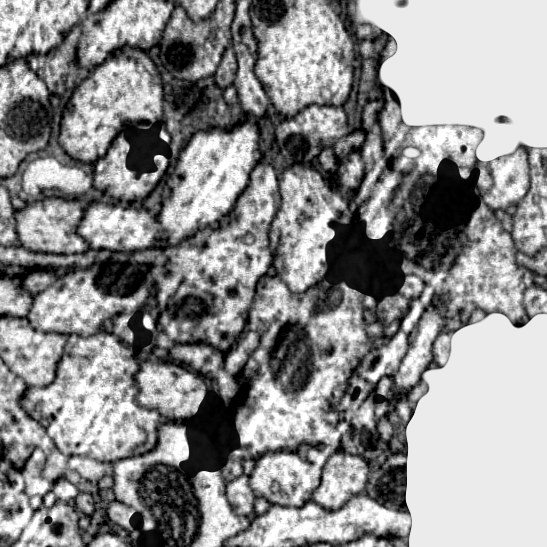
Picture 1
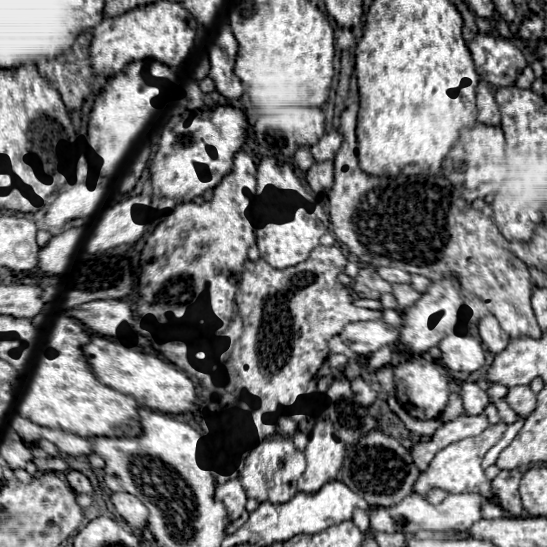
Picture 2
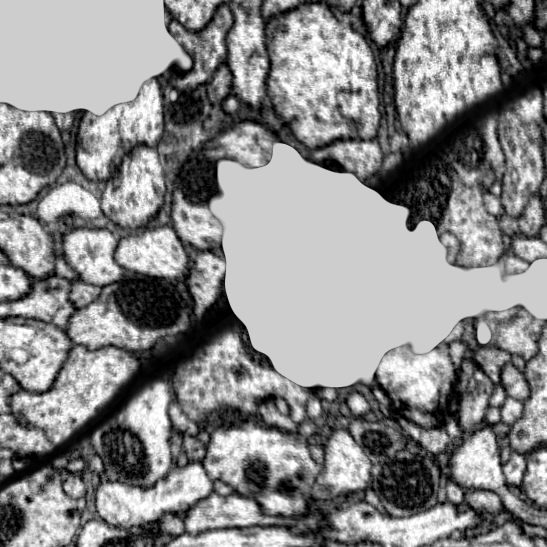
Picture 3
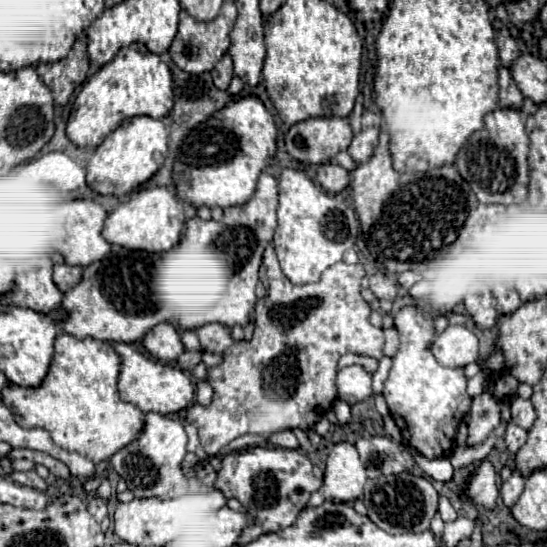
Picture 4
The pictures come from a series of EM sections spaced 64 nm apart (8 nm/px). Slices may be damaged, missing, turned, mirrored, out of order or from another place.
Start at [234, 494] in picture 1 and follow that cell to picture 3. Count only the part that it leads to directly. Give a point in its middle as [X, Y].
[122, 508]

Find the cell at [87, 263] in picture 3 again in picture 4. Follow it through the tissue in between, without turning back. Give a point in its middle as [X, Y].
[75, 229]

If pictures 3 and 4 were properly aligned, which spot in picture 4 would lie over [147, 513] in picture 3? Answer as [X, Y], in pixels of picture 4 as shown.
[169, 530]

